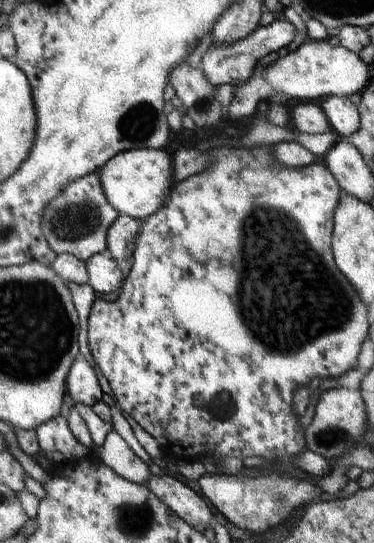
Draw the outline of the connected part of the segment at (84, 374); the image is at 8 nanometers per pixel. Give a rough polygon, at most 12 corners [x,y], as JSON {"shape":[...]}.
{"shape":[[80,355],[66,376],[66,393],[92,407],[103,391],[94,369]]}

